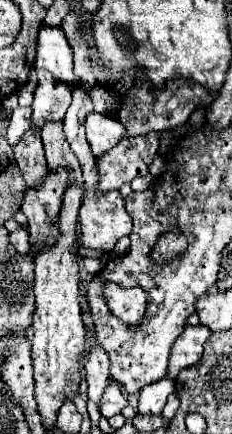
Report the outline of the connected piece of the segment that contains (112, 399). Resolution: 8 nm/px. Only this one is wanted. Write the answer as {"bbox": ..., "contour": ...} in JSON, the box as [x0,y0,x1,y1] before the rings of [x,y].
{"bbox":[100,384,128,418],"contour":[[[110,384],[106,388],[106,392],[102,394],[102,400],[100,400],[100,414],[104,418],[110,418],[114,414],[118,414],[122,408],[128,406],[128,400],[126,400],[126,394],[120,390],[118,384]]]}

